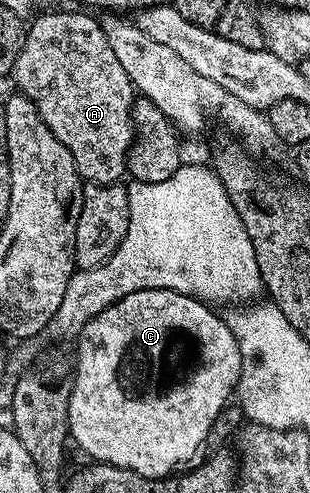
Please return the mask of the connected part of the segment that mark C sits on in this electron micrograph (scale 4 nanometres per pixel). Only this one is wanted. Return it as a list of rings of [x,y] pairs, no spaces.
[[[144,289],[142,291],[132,291],[132,295],[124,295],[124,299],[120,299],[116,303],[112,303],[107,306],[106,309],[96,313],[93,318],[85,326],[83,326],[81,333],[78,335],[77,346],[76,346],[76,360],[72,365],[72,384],[70,386],[70,401],[67,404],[67,419],[69,421],[69,436],[76,439],[76,443],[80,443],[80,447],[84,447],[84,451],[88,451],[88,455],[95,462],[104,465],[115,465],[121,469],[127,469],[128,471],[136,471],[136,475],[144,475],[145,477],[169,477],[179,467],[185,466],[187,463],[193,462],[194,456],[198,453],[198,448],[206,441],[206,436],[210,433],[210,428],[214,425],[214,420],[222,413],[222,408],[226,405],[226,400],[232,397],[235,392],[238,375],[241,369],[241,361],[239,359],[239,347],[238,341],[234,338],[234,333],[231,332],[229,324],[225,320],[221,321],[212,310],[206,306],[197,297],[191,297],[189,293],[177,293],[171,289]]]

